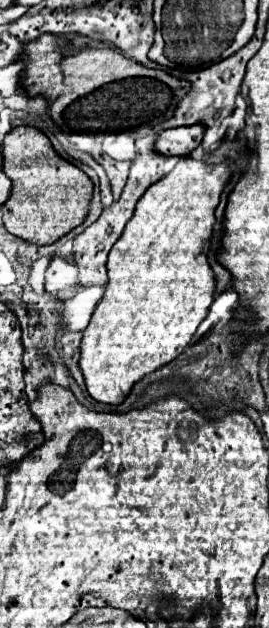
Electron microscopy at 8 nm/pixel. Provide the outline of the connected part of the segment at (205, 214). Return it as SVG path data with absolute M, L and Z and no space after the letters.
M181 158L177 166L137 202L133 218L127 222L123 236L115 242L107 260L107 286L97 304L91 322L81 340L79 368L85 378L87 392L103 404L121 404L133 384L157 368L175 360L191 342L195 330L205 320L215 294L213 270L207 262L211 228L215 224L215 208L223 186L229 180L233 164L207 164L203 158Z

